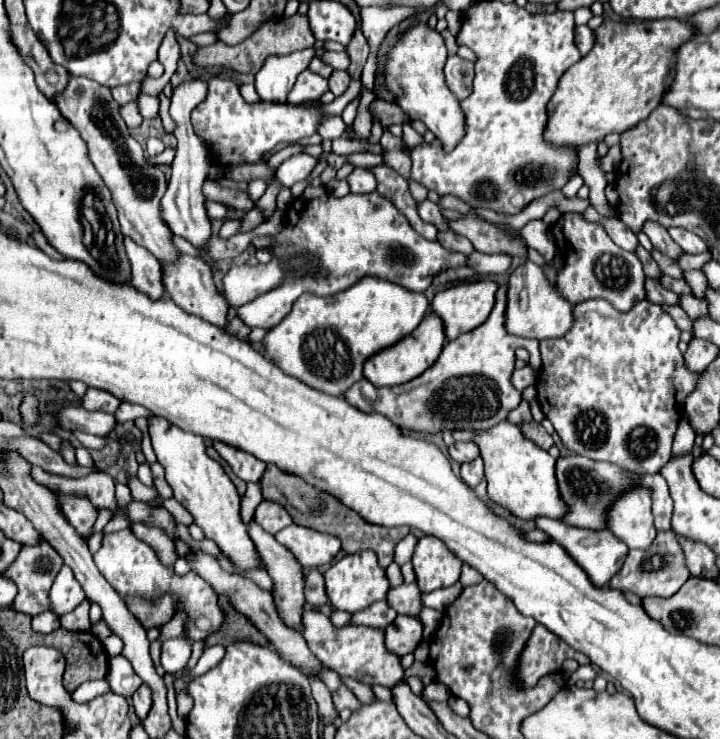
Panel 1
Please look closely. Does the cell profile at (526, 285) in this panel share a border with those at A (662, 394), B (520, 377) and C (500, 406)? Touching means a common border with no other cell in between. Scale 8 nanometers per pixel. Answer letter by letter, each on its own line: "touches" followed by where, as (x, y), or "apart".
A: touches (566, 331)
B: apart
C: touches (505, 326)

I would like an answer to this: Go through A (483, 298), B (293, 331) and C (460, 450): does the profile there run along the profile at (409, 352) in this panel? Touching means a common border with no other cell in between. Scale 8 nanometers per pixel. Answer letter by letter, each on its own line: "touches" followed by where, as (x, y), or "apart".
A: touches (442, 323)
B: touches (390, 345)
C: apart

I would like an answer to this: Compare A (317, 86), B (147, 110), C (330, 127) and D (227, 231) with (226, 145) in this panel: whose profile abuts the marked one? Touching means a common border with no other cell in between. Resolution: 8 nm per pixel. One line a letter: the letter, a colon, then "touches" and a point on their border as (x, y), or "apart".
A: touches (292, 103)
B: apart
C: touches (324, 116)
D: apart

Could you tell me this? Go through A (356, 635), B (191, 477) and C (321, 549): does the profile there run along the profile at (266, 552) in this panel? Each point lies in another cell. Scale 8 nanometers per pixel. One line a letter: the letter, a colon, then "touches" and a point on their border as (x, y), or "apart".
A: touches (301, 616)
B: touches (253, 542)
C: touches (290, 552)

